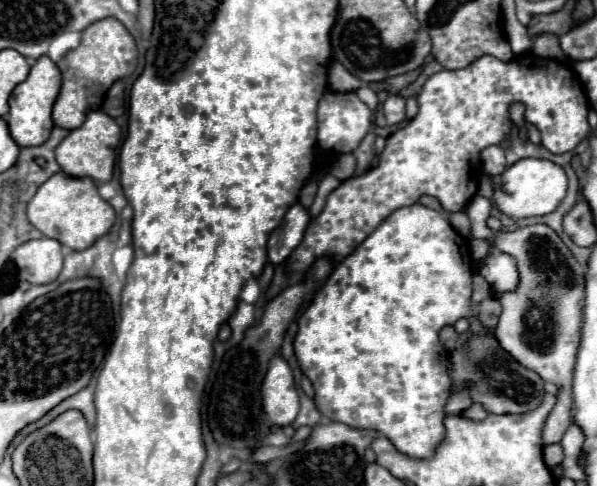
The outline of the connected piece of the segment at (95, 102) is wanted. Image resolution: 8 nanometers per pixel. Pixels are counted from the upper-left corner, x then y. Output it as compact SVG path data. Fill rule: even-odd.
M108 17L88 25L82 31L80 47L76 47L74 51L68 51L68 55L62 61L58 61L58 67L62 71L62 89L52 109L54 123L68 131L80 127L84 123L84 117L90 111L100 109L102 99L106 91L112 87L112 83L126 79L134 73L136 57L138 57L138 51L136 51L134 37L118 19Z

